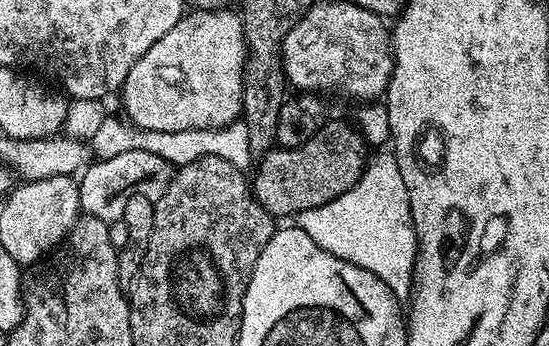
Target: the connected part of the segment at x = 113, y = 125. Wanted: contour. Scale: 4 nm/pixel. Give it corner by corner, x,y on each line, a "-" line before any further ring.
106,115
97,134
91,137
93,154
104,160
120,155
125,151
148,151
167,160
174,167
192,165
204,157
222,158
239,169
246,169
254,156
249,145
249,129
245,122
235,121
221,129
187,129
178,132
162,132
153,129
139,129
131,122

